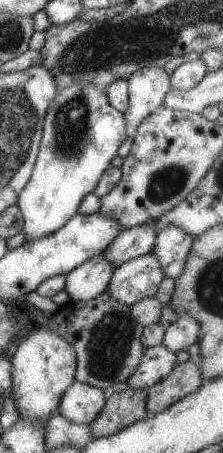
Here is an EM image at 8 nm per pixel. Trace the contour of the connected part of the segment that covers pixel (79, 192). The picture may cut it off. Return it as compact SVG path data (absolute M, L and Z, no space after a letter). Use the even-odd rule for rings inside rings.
M73 83L56 94L46 112L30 181L19 191L16 201L24 215L25 241L56 233L77 214L80 202L95 189L125 139L124 114L110 105L106 92L100 87Z

